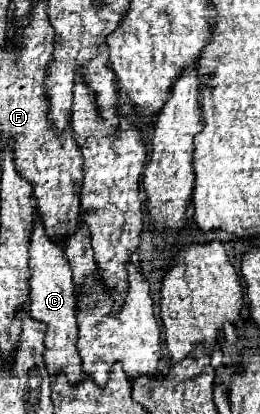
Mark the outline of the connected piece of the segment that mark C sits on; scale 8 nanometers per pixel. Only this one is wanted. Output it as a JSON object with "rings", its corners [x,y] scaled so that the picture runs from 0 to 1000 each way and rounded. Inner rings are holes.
{"rings":[[[135,517],[135,546],[119,556],[119,729],[112,729],[112,763],[150,773],[181,787],[173,797],[173,850],[165,870],[181,884],[188,908],[250,903],[265,923],[288,932],[327,908],[312,894],[312,865],[296,850],[296,773],[288,773],[288,691],[273,676],[273,643],[250,623],[242,594],[227,585],[196,585],[165,556],[150,522]]]}

